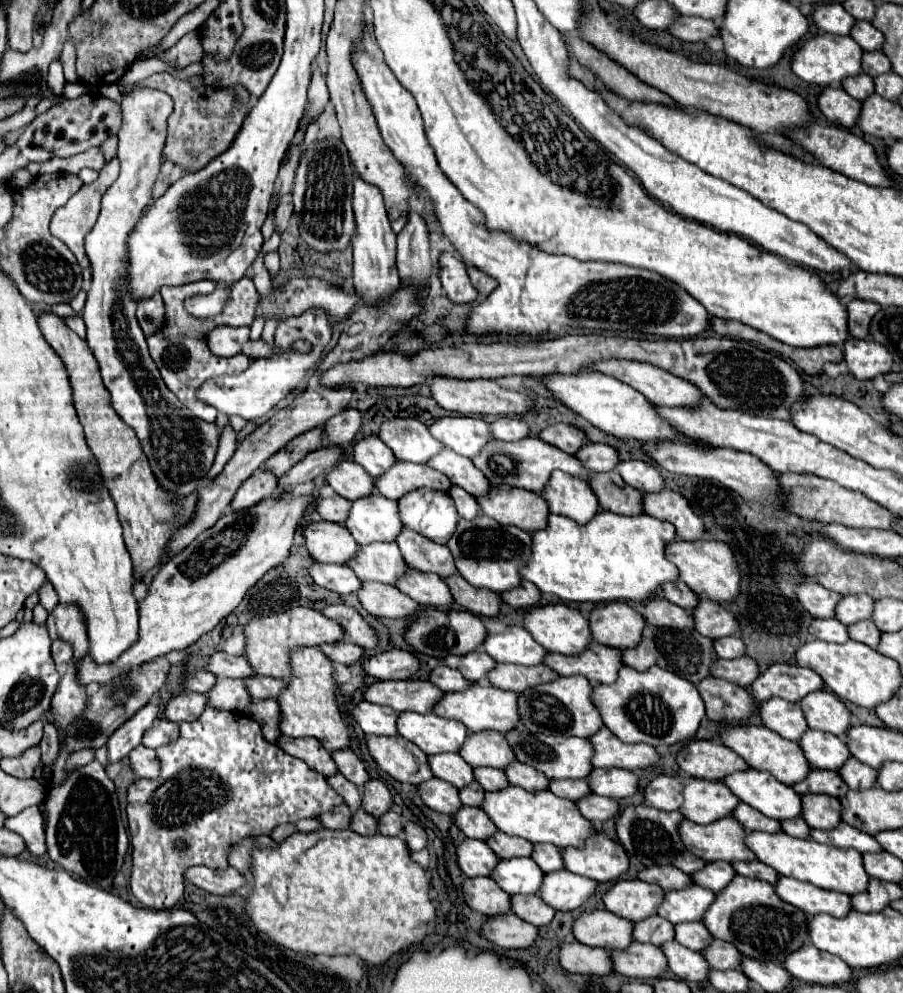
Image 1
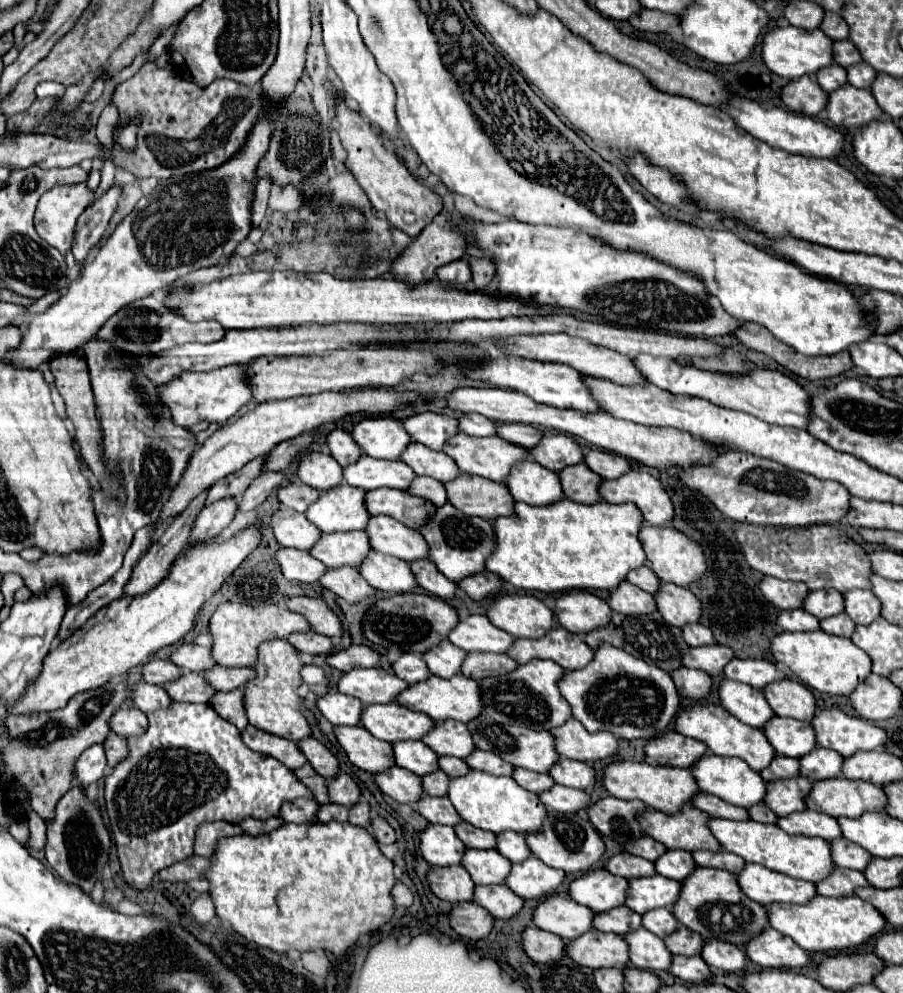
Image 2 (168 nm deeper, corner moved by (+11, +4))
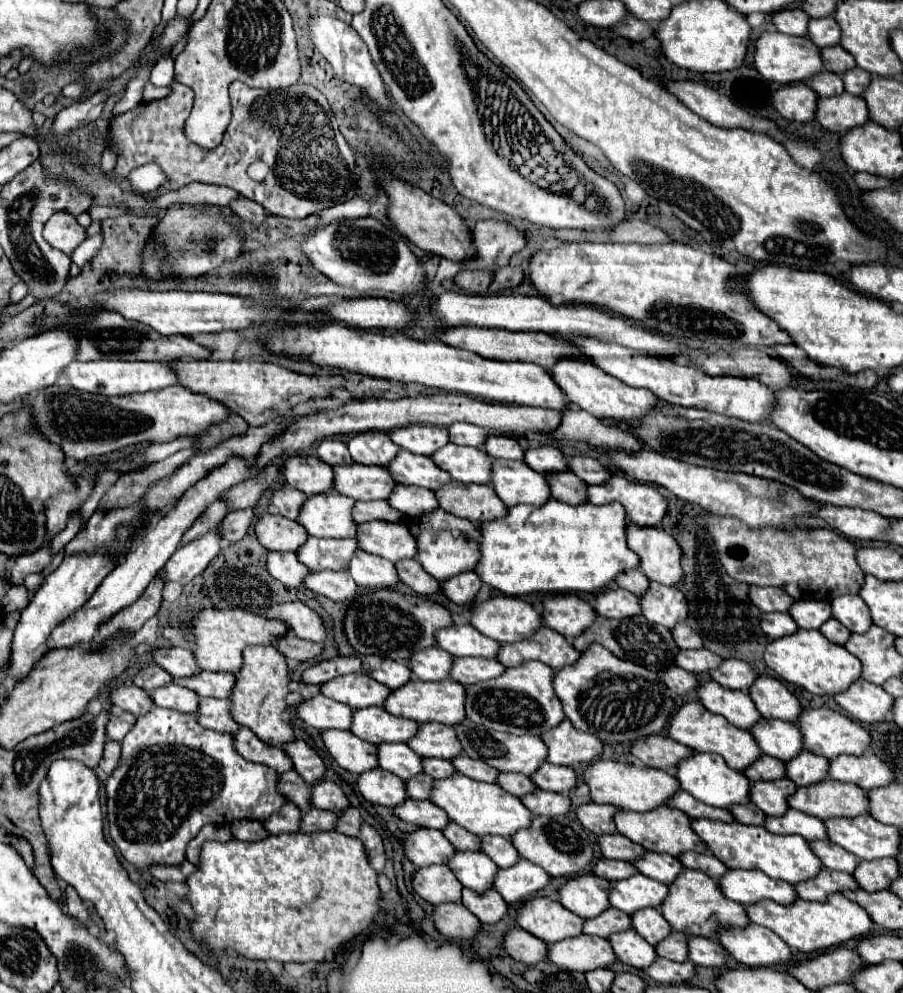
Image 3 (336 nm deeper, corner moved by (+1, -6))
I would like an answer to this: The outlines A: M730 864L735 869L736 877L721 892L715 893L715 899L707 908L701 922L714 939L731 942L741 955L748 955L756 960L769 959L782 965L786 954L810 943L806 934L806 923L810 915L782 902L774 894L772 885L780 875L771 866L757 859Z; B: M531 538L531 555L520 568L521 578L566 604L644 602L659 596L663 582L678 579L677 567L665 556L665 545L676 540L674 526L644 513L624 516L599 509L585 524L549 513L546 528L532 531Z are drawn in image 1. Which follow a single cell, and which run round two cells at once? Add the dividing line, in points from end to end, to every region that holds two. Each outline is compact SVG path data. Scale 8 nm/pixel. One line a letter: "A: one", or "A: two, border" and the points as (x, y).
A: two, border (736, 874), (755, 877), (772, 884)
B: one

